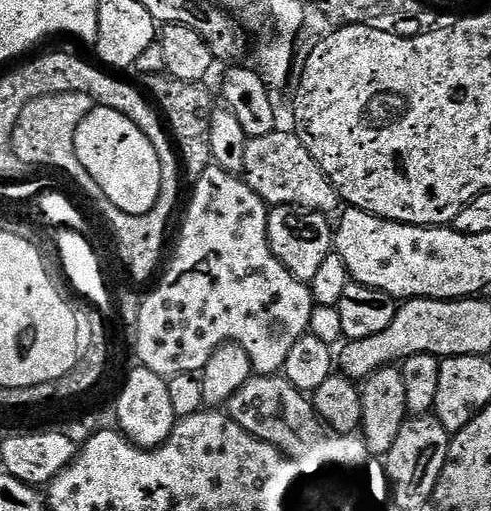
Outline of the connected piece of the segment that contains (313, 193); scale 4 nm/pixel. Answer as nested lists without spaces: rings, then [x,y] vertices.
[[[274,130],[262,136],[251,136],[245,141],[245,168],[243,178],[263,198],[266,204],[276,206],[278,204],[298,204],[300,208],[315,208],[318,212],[326,214],[332,213],[332,208],[339,204],[337,192],[333,189],[333,184],[325,177],[325,171],[311,158],[307,146],[292,131],[281,132]]]

